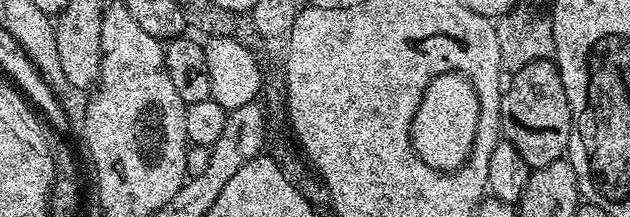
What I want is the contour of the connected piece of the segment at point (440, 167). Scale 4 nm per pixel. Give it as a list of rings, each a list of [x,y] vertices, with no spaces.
[[[459,72],[435,76],[422,94],[422,102],[412,119],[412,148],[439,172],[455,173],[468,161],[476,148],[480,103],[471,80]]]

